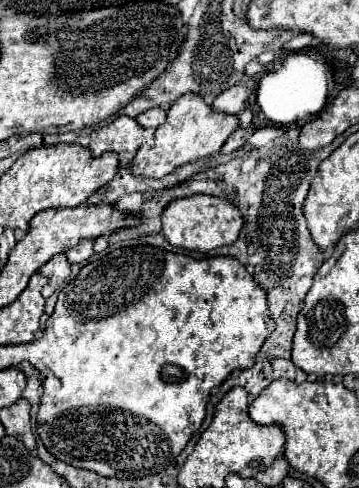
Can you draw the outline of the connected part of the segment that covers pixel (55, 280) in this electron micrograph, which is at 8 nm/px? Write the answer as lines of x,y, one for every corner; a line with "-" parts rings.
65,254
53,256
43,268
39,268
39,274
45,276
45,278
49,278
49,282
43,286
43,296
49,298
49,296
63,284
63,280
69,279
71,270
69,270
69,260
67,256

